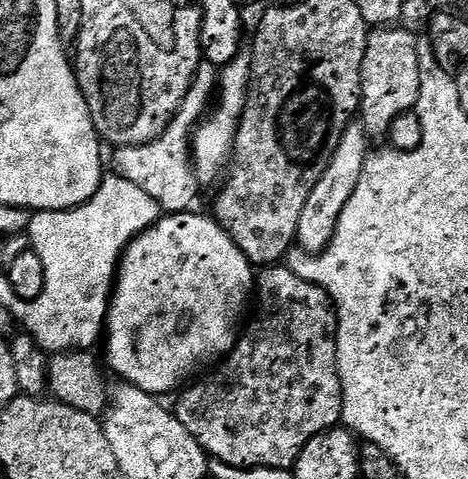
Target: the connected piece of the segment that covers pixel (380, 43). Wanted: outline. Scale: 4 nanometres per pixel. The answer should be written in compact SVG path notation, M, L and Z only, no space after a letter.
M378 27L366 38L362 64L360 122L371 138L385 138L401 113L409 113L420 99L422 68L418 58L419 38L403 27Z

